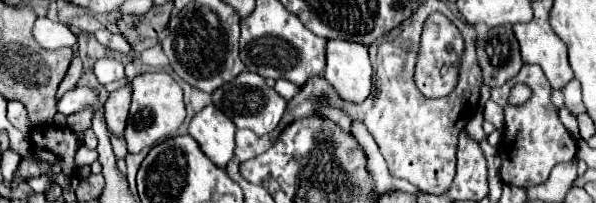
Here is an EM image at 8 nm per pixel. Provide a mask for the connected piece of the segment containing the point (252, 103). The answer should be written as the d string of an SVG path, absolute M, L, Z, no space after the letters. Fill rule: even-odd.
M243 71L231 83L213 91L211 99L213 99L213 105L219 107L237 125L237 129L245 127L255 131L257 135L271 133L279 125L287 109L287 101L273 87L269 87L261 75L255 75L249 71Z

